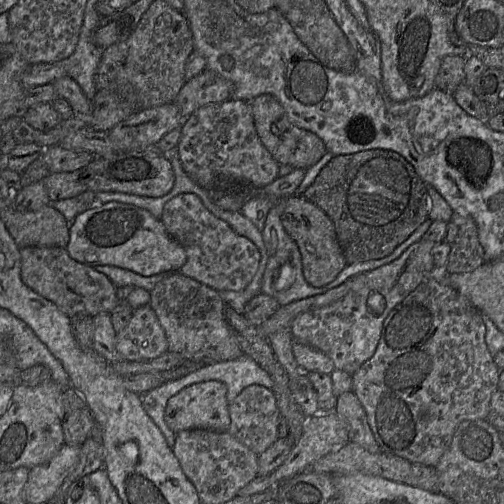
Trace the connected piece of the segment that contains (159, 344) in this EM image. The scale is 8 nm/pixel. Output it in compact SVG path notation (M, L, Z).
M149 305L133 311L128 325L116 334L116 348L130 362L149 361L168 352L165 331Z

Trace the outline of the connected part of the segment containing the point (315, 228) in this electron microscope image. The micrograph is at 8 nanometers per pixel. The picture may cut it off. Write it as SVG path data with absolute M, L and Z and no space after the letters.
M290 195L279 200L275 205L278 204L282 204L282 225L298 245L305 280L314 287L333 282L346 267L347 262L331 219L316 204L302 195Z

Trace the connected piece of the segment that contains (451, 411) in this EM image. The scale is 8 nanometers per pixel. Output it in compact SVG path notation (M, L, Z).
M432 275L426 276L419 286L396 305L383 322L381 336L374 355L364 362L351 376L352 392L362 404L370 429L381 450L410 462L435 467L449 448L458 425L465 420L487 420L492 394L499 389L500 369L495 364L486 342L486 326L477 308L461 293L439 281Z

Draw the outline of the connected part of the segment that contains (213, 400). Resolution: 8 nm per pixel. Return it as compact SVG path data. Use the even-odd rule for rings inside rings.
M216 380L187 386L168 400L165 408L164 420L174 433L192 429L225 432L230 426L226 395L226 385Z

